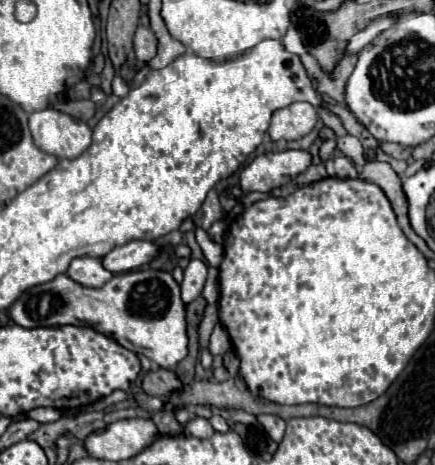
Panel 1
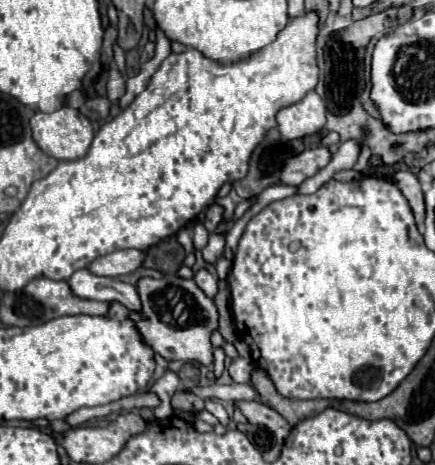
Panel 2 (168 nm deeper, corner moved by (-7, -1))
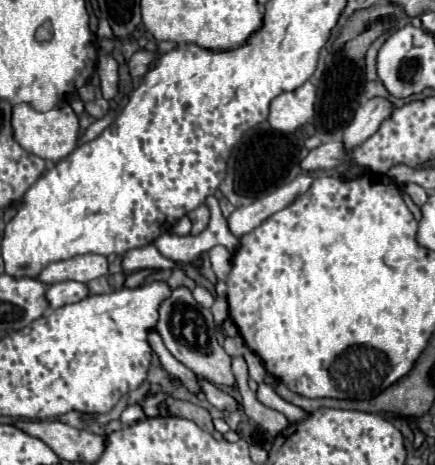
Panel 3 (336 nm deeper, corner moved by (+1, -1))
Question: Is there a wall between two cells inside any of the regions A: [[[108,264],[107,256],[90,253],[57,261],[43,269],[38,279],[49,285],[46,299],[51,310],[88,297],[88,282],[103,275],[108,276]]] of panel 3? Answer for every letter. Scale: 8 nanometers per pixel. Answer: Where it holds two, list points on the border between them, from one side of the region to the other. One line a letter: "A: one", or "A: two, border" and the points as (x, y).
A: two, border (87, 283), (78, 280), (60, 280), (49, 285)

